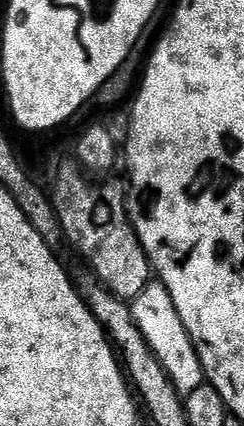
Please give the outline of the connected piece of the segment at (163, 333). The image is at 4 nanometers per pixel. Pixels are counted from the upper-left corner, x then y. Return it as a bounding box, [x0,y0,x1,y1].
[131,280,205,395]

